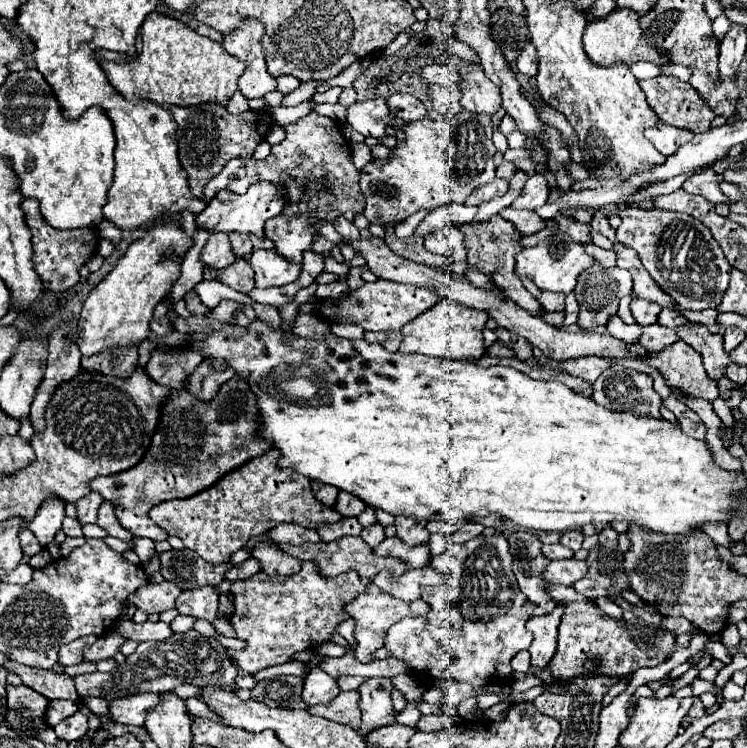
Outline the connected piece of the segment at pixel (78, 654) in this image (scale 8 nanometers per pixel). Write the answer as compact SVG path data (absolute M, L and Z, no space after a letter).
M82 636L70 644L64 644L60 648L60 662L64 666L78 664L82 660L82 648L86 648L88 644L94 644L94 642L96 642L96 636Z

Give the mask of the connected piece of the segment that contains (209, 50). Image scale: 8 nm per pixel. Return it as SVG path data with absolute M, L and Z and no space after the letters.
M148 14L148 20L142 24L142 52L140 56L130 64L120 62L102 62L102 68L112 82L112 86L128 100L148 100L154 104L170 104L170 106L198 106L204 102L216 102L220 106L226 106L228 100L238 90L238 78L244 72L244 64L238 58L232 58L218 42L212 42L206 36L196 34L186 24L162 16L162 14Z

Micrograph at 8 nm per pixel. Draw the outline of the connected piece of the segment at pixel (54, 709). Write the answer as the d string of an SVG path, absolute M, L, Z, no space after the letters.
M52 700L48 702L48 708L46 708L46 716L44 716L44 722L48 726L56 726L56 722L72 716L78 712L78 706L76 702L60 702L60 700Z

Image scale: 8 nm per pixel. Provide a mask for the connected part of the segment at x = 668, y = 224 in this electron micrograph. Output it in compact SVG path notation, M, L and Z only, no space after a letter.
M620 210L622 224L616 230L618 242L634 248L644 270L684 310L718 308L730 282L730 262L712 238L710 230L696 218L668 210Z

